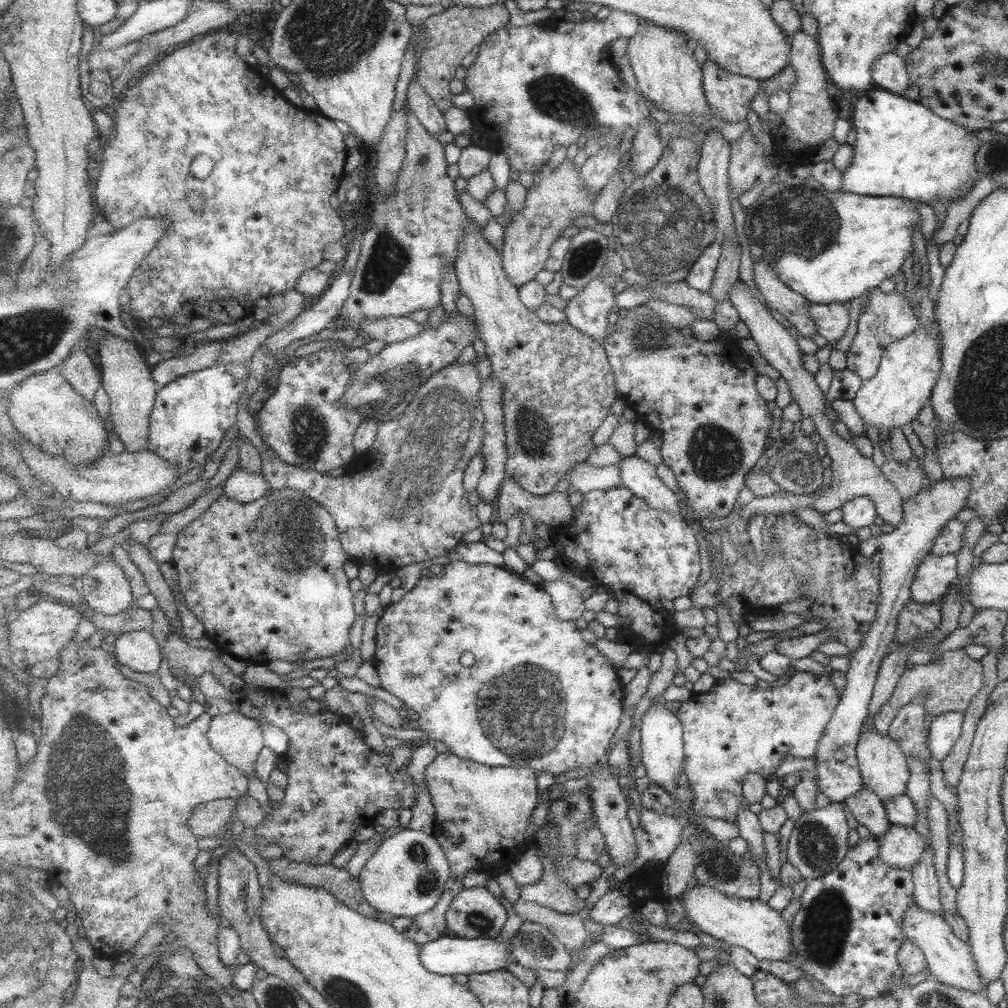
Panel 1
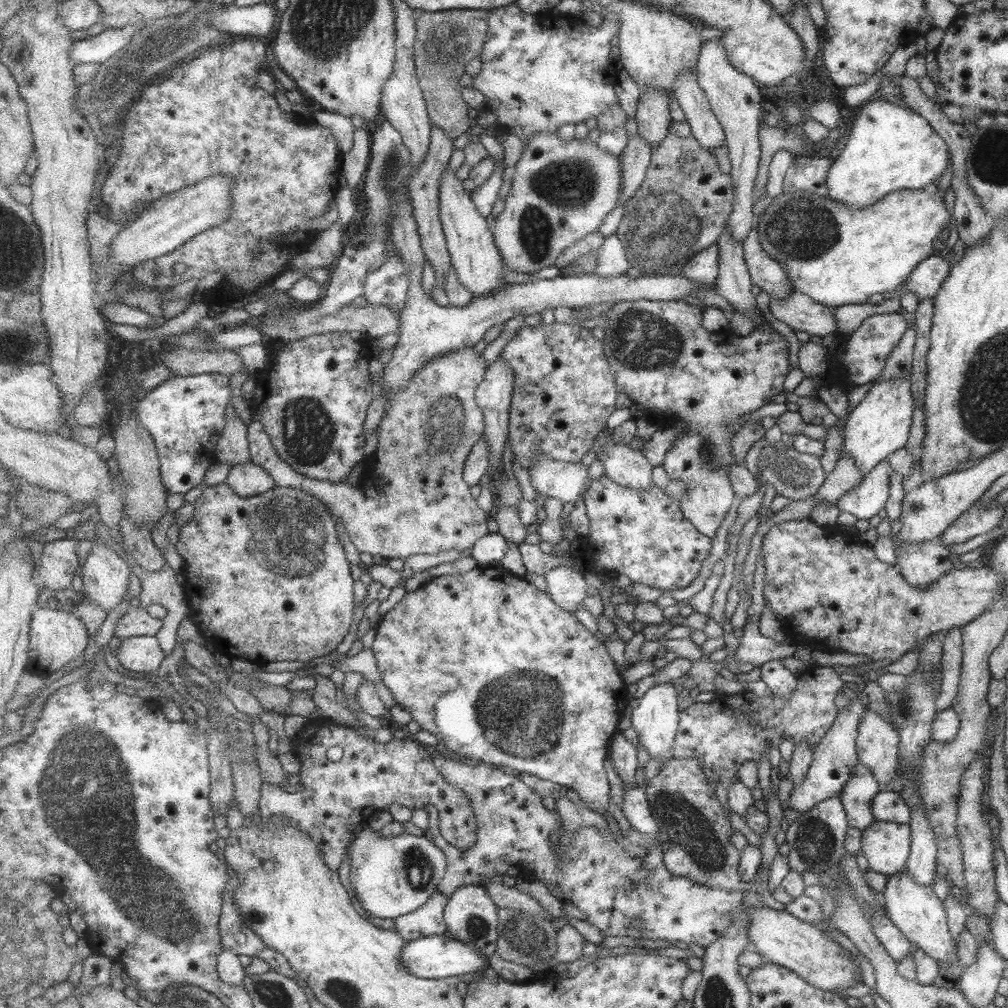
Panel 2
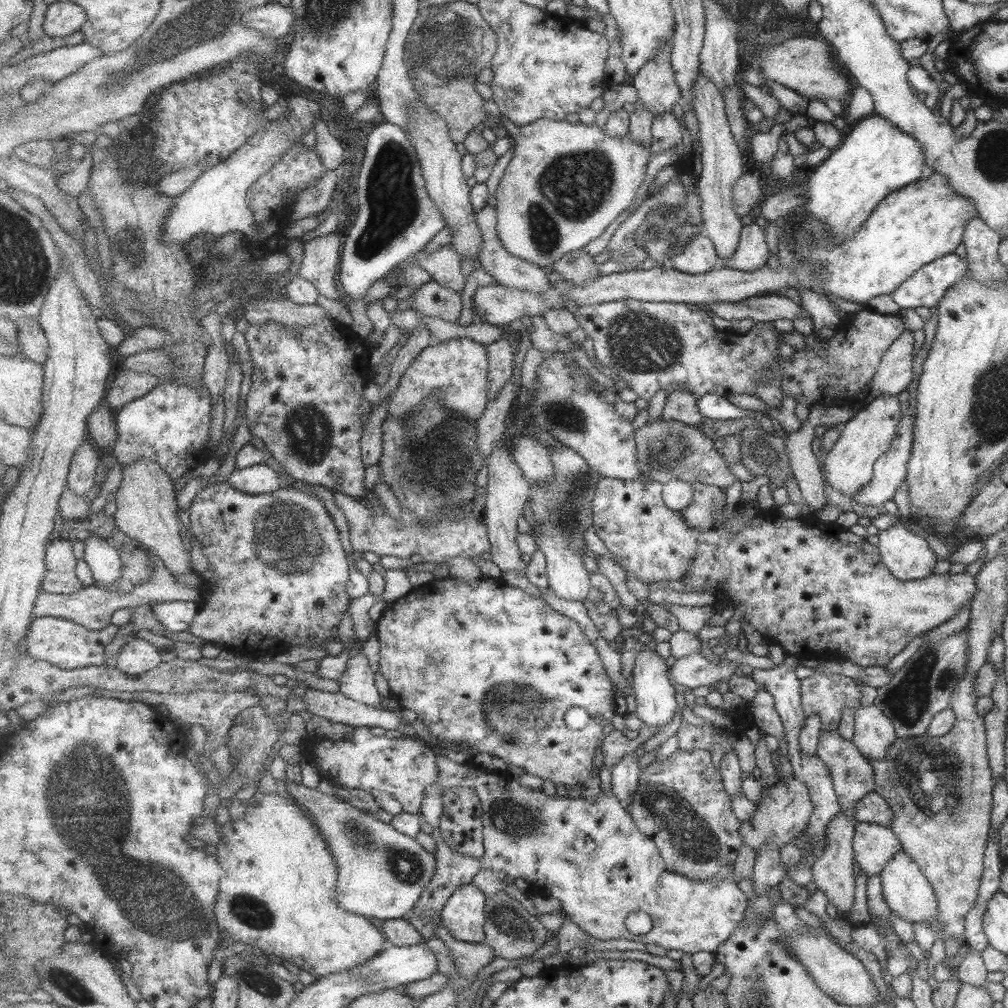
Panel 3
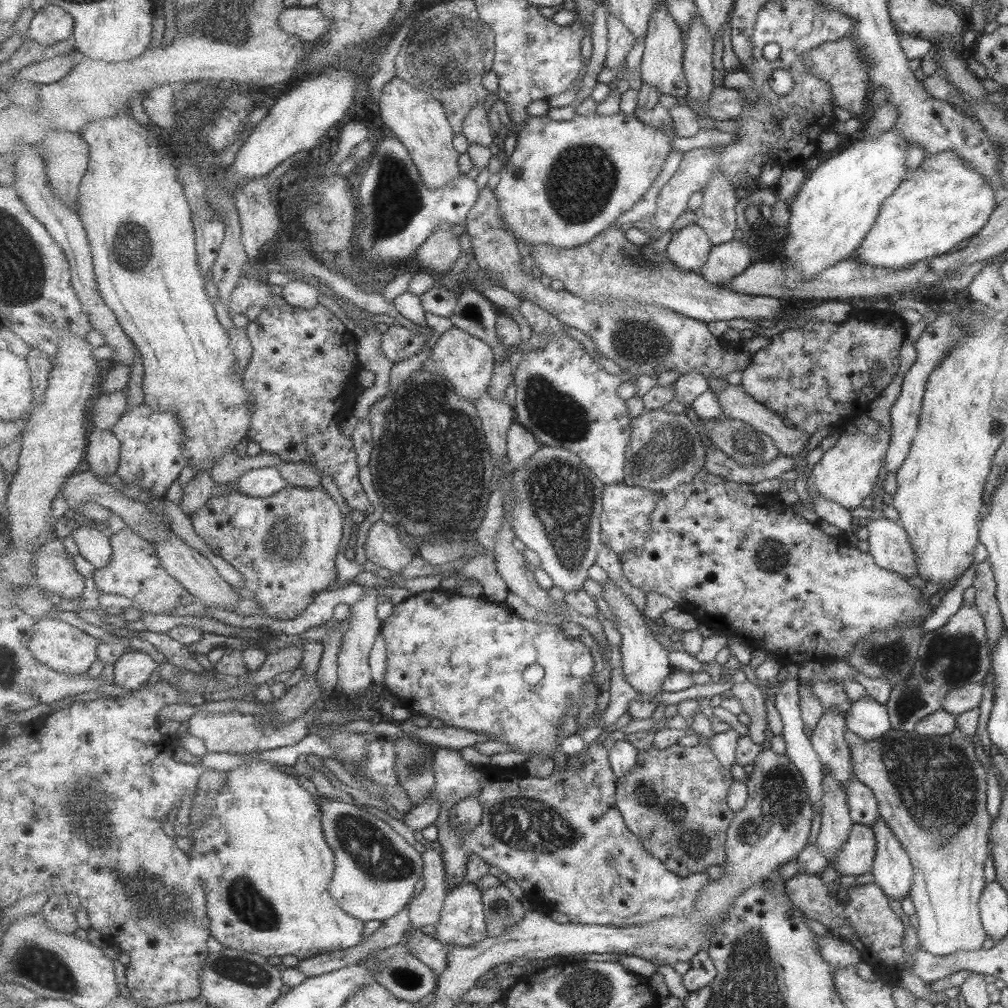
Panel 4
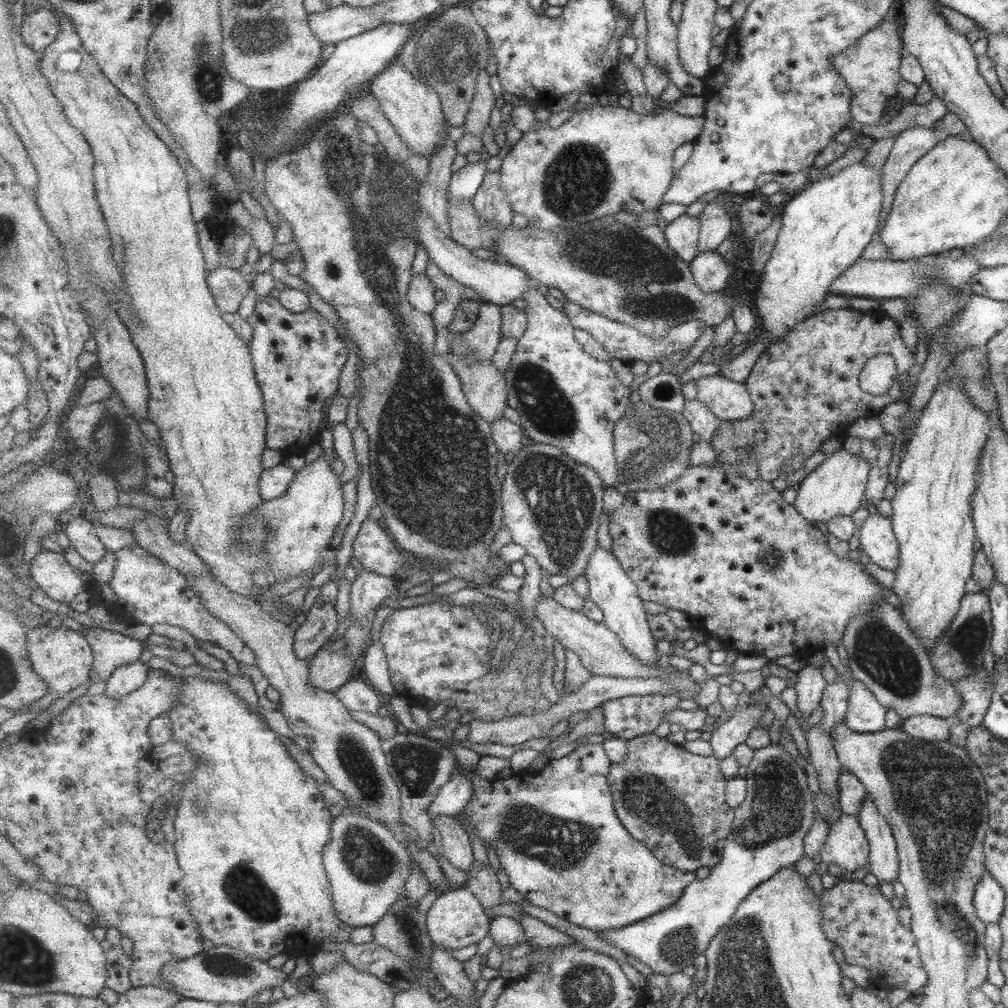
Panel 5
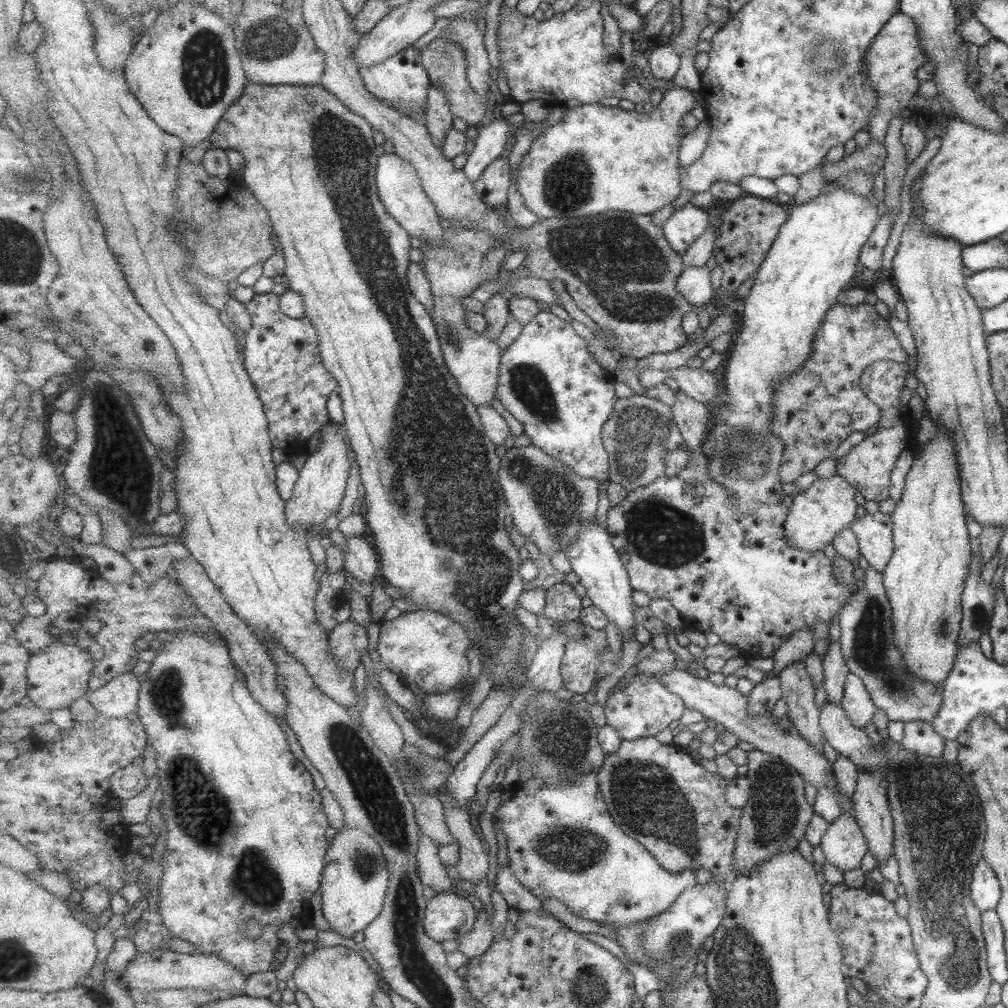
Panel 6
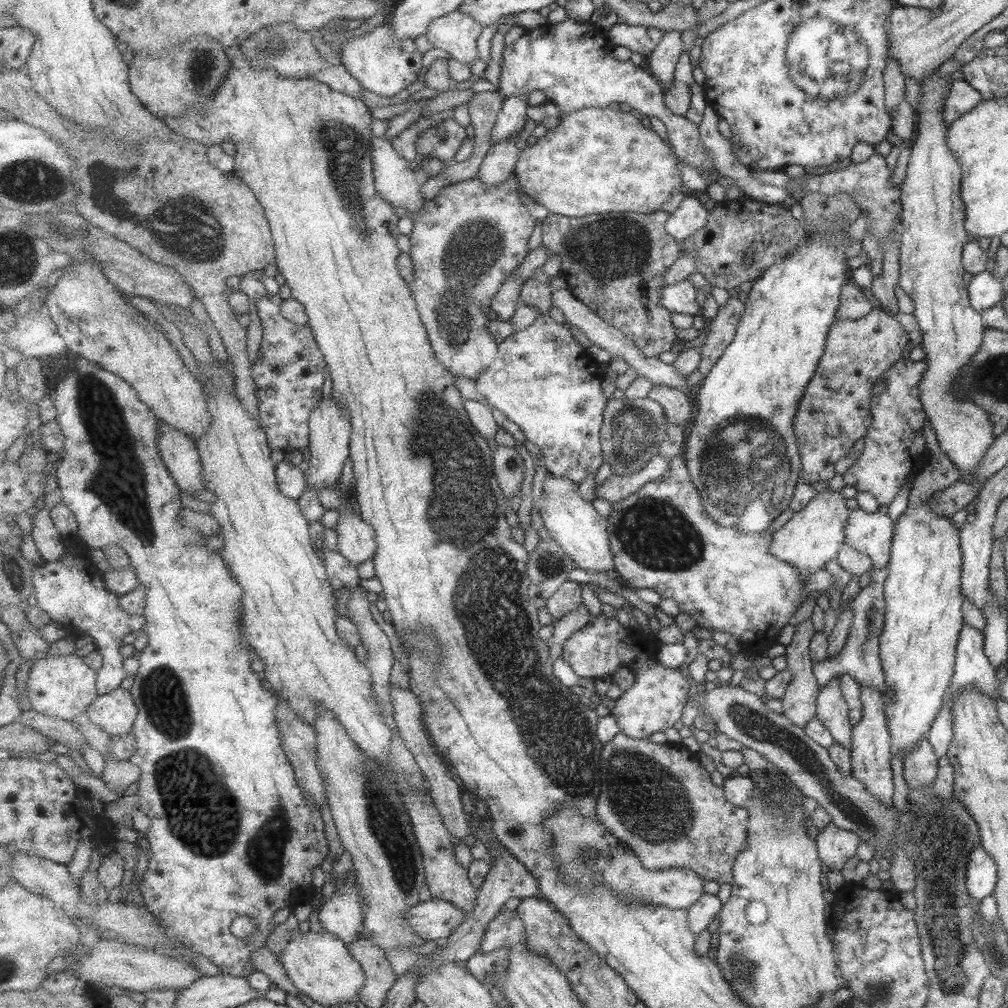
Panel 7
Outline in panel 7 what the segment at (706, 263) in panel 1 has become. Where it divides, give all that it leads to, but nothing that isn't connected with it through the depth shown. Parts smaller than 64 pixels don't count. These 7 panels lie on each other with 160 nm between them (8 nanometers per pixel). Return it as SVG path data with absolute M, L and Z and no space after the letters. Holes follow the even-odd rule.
M686 196L678 209L670 214L666 231L678 241L688 239L700 231L708 222L711 212L695 196Z

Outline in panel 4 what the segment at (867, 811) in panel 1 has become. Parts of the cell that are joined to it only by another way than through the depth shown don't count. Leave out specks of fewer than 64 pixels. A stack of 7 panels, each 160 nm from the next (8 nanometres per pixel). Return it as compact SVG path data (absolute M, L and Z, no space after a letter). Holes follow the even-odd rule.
M829 707L824 709L809 736L820 763L832 772L843 788L846 780L854 777L849 747L843 738L845 731L844 716L837 709Z

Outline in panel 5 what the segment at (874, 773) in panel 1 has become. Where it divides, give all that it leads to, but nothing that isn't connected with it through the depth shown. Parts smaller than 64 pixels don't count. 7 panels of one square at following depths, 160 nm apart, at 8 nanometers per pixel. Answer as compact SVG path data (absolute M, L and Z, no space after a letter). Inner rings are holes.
M853 677L848 685L844 723L855 732L877 732L884 729L885 713L886 708L879 705L863 683Z

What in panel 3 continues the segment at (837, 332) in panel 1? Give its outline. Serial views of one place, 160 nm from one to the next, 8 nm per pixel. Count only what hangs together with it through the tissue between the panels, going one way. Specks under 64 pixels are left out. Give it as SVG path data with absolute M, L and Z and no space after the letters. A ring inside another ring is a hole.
M761 295L739 302L716 302L706 305L706 308L725 320L745 320L751 318L754 322L772 322L778 318L793 320L799 315L809 319L807 312L788 297L778 295Z

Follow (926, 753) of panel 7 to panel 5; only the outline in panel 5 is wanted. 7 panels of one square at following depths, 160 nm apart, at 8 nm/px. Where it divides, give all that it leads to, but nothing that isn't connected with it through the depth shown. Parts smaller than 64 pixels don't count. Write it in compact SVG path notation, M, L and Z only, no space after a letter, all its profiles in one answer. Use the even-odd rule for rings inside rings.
M919 715L906 718L900 729L914 739L932 742L948 740L948 723L943 718Z

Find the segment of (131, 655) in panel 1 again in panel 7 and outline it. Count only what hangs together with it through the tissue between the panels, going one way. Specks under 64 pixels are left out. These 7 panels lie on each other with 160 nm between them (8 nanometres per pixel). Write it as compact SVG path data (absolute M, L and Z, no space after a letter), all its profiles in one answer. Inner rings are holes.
M119 687L110 694L99 696L87 713L91 722L100 726L110 737L121 738L134 729L138 712L132 692Z

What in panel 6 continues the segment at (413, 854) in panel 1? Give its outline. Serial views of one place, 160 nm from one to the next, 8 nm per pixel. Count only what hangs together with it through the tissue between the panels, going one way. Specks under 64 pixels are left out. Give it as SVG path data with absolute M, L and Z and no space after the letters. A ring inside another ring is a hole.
M345 825L343 831L337 833L331 841L326 860L320 890L324 917L335 933L344 938L353 939L357 932L364 932L369 925L372 925L384 910L385 896L388 896L388 884L391 880L391 869L388 868L387 856L384 855L384 849L370 834L363 832L360 828L346 828Z

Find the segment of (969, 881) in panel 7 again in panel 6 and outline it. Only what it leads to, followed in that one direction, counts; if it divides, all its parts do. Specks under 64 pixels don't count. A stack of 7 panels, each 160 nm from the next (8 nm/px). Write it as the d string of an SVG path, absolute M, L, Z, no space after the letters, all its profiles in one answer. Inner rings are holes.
M983 858L972 872L971 898L980 911L995 910L1000 901L999 878Z

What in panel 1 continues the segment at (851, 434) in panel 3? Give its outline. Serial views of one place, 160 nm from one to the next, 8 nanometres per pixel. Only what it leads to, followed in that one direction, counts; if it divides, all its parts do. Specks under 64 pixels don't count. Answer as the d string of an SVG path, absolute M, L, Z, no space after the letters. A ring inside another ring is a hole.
M939 324L919 325L904 339L892 342L880 360L879 370L869 380L862 381L852 404L864 420L864 430L875 428L881 437L917 417L919 410L931 398L932 388L940 374Z

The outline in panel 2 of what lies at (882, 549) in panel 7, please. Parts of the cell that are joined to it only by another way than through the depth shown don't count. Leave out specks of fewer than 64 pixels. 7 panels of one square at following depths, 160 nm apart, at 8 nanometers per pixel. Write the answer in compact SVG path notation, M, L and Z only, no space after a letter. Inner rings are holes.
M936 540L921 544L895 546L895 566L909 585L924 589L945 571L955 568L947 547Z

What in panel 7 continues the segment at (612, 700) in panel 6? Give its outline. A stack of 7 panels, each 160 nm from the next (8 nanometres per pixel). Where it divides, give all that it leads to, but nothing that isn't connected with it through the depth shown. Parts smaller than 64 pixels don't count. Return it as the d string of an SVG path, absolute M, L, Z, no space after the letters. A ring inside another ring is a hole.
M600 614L592 617L587 627L567 640L562 654L563 660L579 677L597 679L613 675L620 668L628 668L635 673L633 688L617 700L613 715L617 717L621 730L636 739L647 739L655 732L673 728L683 716L683 708L689 701L691 685L694 684L681 670L670 669L657 662L655 654L659 644L654 635L647 638L642 630L625 627L617 617Z

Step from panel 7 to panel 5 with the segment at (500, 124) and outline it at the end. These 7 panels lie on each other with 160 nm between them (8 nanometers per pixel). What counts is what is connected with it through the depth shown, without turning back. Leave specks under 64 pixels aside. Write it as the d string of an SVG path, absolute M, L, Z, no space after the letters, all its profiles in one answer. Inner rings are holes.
M479 160L467 163L463 168L453 173L449 188L449 193L452 196L449 196L449 199L456 201L473 199L484 183L487 173L487 161Z

